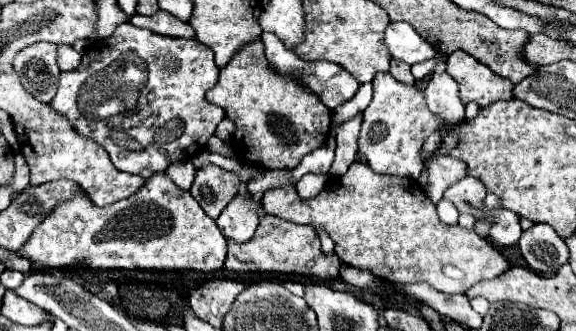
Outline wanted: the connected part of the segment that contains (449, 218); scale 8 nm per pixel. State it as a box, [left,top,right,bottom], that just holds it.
[436,199,458,225]

